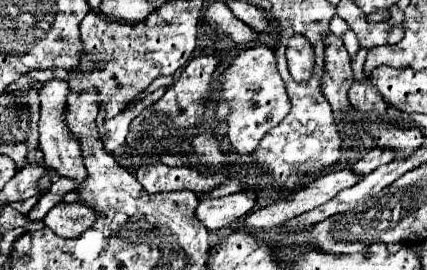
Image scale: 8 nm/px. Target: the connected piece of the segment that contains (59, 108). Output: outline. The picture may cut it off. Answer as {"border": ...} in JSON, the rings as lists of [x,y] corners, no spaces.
{"border":[[[53,79],[47,81],[43,85],[43,89],[39,91],[39,99],[41,99],[41,119],[39,119],[39,133],[41,133],[41,151],[45,155],[45,163],[47,167],[55,169],[61,177],[69,177],[75,181],[75,191],[79,189],[79,185],[85,181],[87,171],[83,167],[83,157],[81,157],[81,149],[79,149],[79,141],[71,137],[71,133],[65,127],[65,101],[69,95],[69,85],[61,79]]]}

